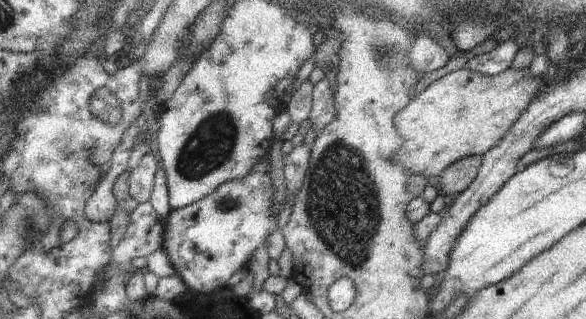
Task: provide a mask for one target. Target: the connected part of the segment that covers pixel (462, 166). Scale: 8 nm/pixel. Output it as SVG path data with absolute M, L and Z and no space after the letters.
M473 155L454 162L441 174L441 194L449 200L465 192L477 178L481 168L481 155Z

